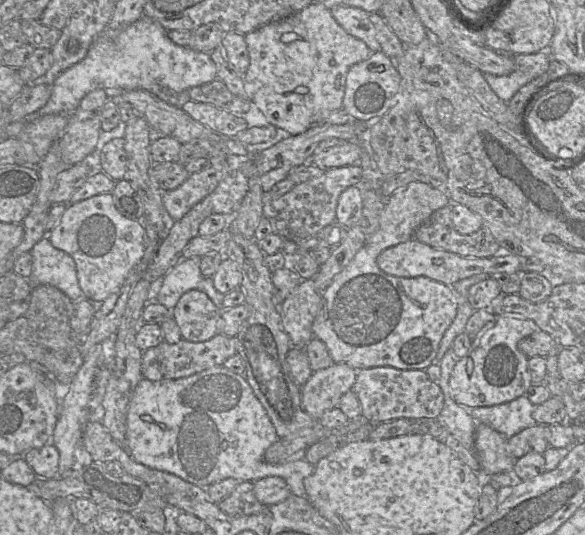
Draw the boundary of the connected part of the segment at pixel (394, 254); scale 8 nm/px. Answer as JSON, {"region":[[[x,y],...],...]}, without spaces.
{"region":[[[414,237],[406,242],[385,249],[378,256],[377,264],[383,272],[392,276],[404,278],[427,277],[450,286],[460,280],[478,274],[526,273],[522,272],[521,258],[511,253],[500,253],[487,258],[461,257],[451,252],[435,249],[414,239]]]}

